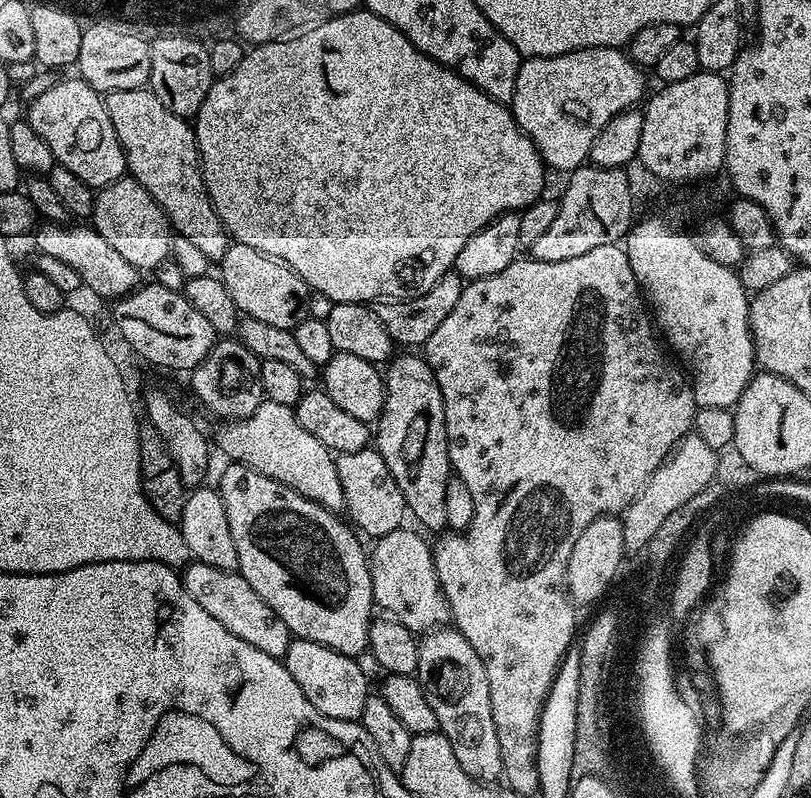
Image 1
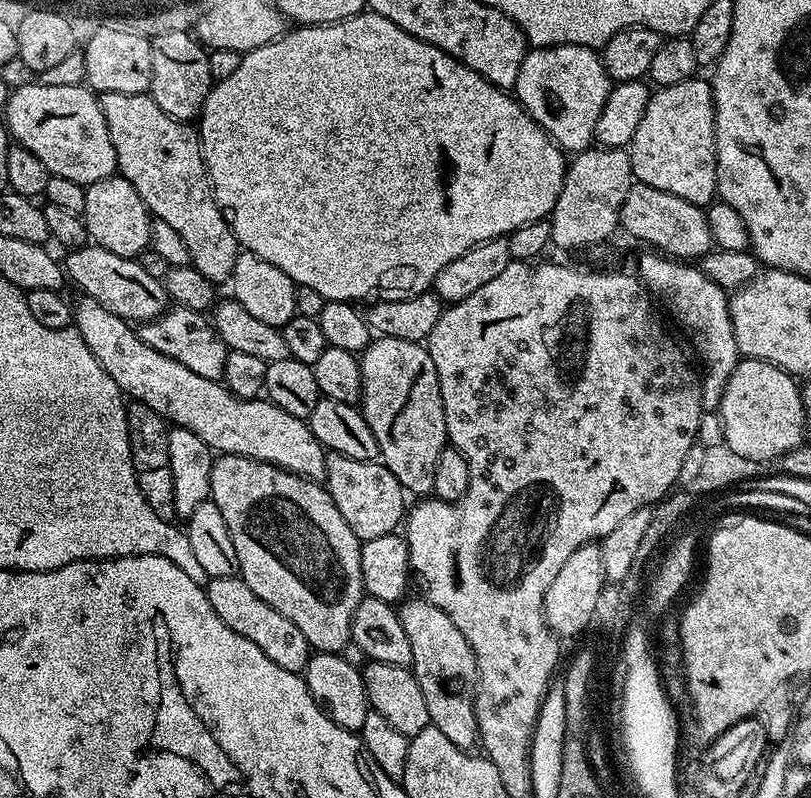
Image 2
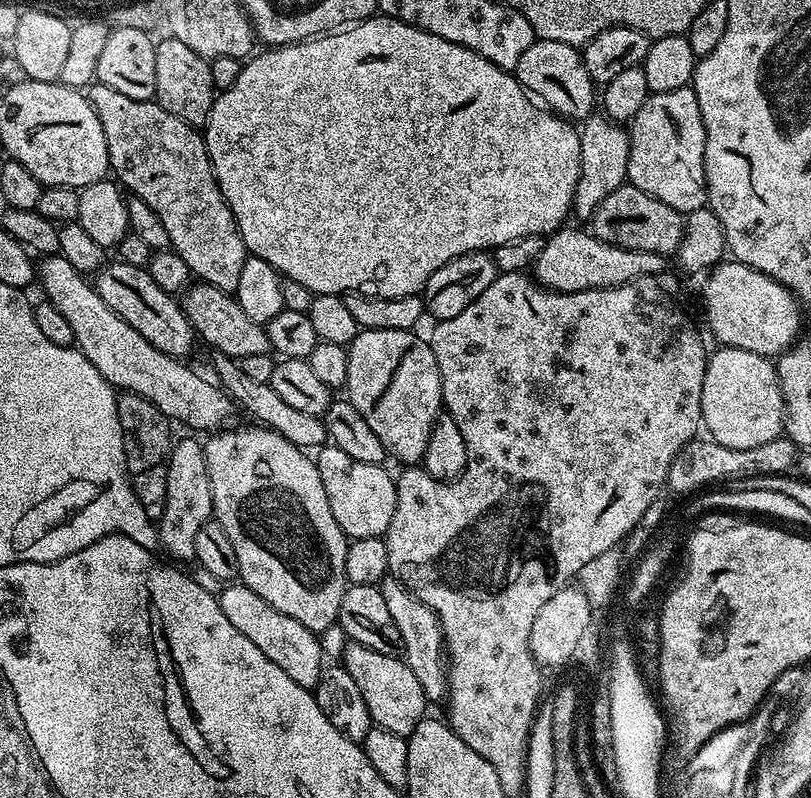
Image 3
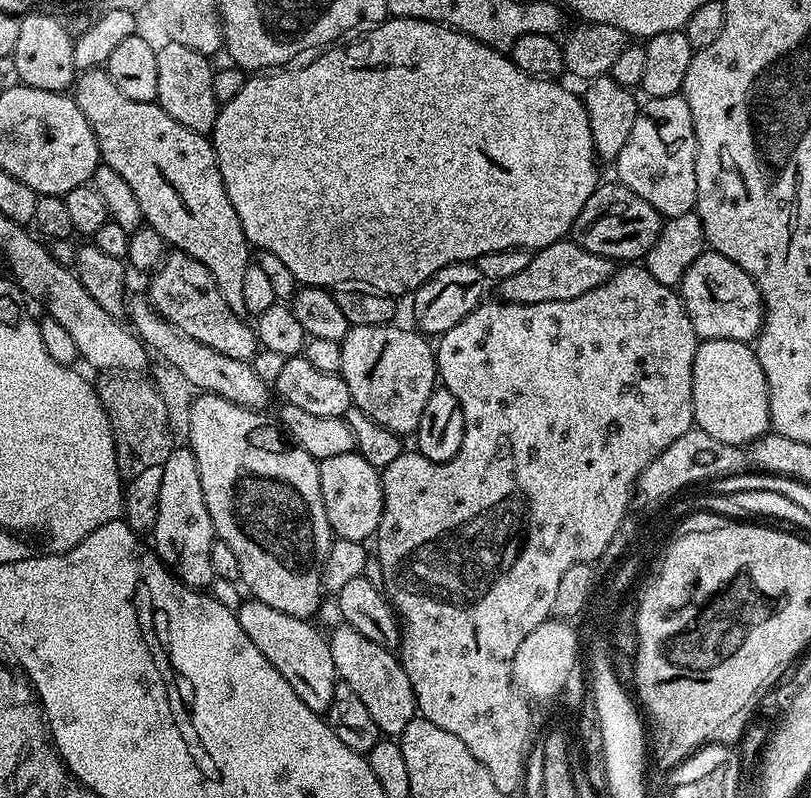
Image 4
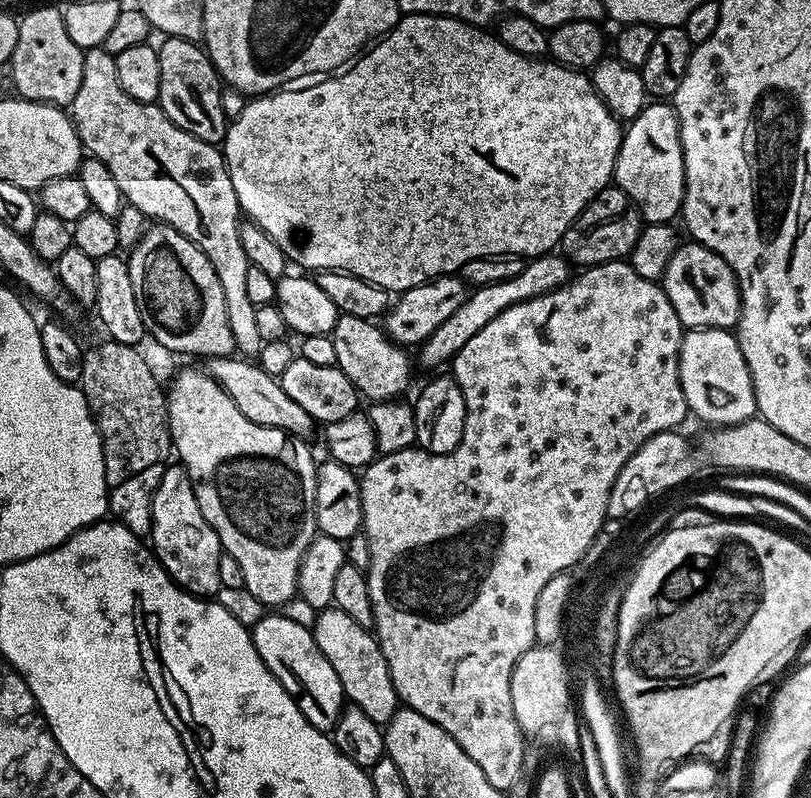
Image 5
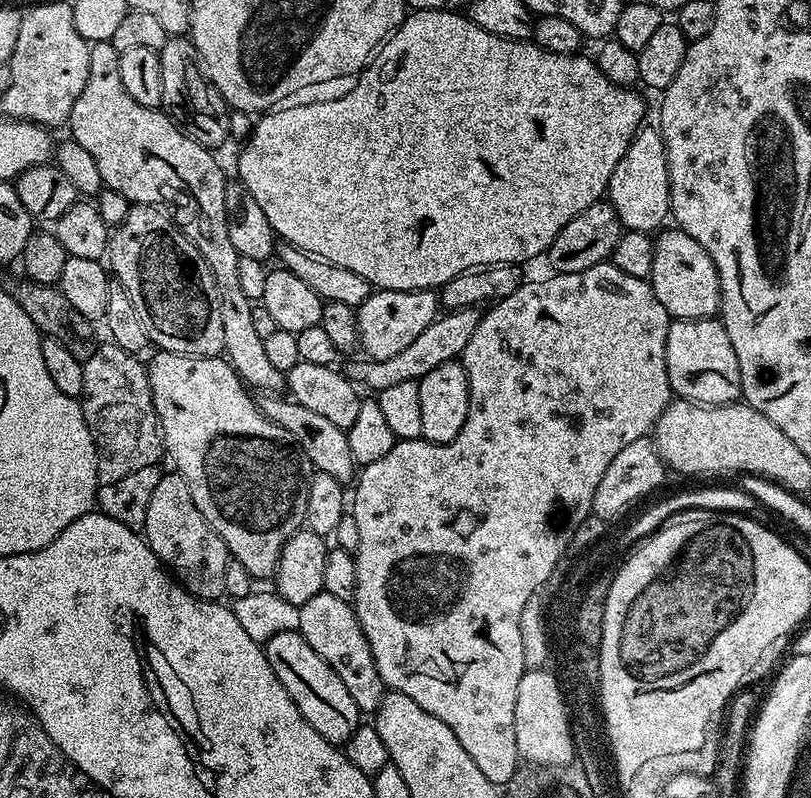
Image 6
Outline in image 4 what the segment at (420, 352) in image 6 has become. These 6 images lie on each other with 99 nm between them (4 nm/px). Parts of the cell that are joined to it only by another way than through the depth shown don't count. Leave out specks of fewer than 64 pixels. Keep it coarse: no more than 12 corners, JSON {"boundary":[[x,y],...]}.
{"boundary":[[565,238],[499,281],[505,303],[569,301],[605,284],[615,261]]}

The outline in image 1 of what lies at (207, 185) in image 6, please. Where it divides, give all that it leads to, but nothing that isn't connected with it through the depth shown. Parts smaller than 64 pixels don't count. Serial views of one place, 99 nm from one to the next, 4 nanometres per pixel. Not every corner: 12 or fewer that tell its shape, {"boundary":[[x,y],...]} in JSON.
{"boundary":[[147,87],[104,105],[131,179],[175,235],[220,261],[230,237],[195,127]]}

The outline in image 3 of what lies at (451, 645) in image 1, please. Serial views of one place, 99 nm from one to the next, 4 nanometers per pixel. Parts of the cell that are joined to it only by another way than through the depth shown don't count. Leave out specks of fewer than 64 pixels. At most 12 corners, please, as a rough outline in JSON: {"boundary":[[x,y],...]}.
{"boundary":[[392,575],[378,585],[425,701],[448,695],[446,645],[430,606]]}

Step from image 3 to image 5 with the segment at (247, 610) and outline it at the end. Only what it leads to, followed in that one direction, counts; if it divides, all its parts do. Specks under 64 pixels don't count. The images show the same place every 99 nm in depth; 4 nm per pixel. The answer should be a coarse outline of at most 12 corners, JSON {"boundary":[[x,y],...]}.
{"boundary":[[265,614],[262,662],[310,726],[331,733],[346,697],[311,627]]}

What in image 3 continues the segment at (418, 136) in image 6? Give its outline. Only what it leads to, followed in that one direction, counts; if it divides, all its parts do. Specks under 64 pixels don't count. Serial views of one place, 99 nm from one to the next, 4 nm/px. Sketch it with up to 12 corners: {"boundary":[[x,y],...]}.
{"boundary":[[383,14],[202,129],[251,255],[415,296],[570,216],[579,131]]}

